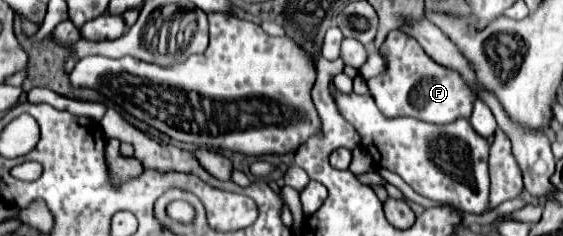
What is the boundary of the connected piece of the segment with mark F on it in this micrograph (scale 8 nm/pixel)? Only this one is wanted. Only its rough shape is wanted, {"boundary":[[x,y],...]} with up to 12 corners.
{"boundary":[[391,32],[387,72],[367,86],[383,116],[451,124],[467,84],[415,38]]}

